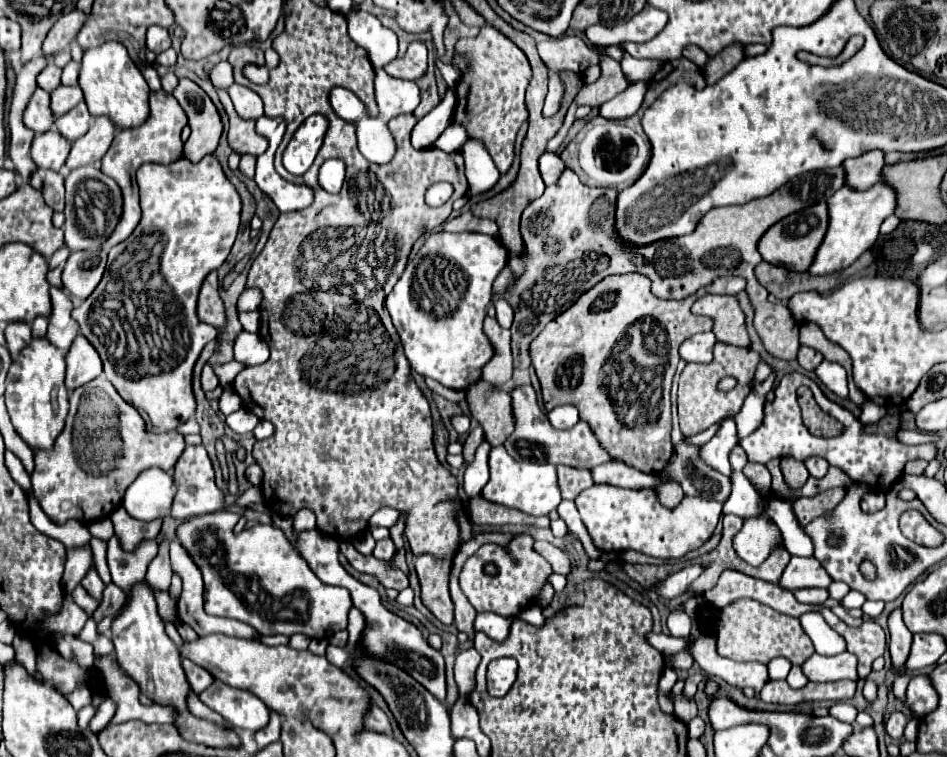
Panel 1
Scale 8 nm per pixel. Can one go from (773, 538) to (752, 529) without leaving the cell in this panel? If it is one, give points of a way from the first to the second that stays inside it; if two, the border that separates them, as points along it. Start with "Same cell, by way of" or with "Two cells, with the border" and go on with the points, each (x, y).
Same cell, by way of (762, 532)

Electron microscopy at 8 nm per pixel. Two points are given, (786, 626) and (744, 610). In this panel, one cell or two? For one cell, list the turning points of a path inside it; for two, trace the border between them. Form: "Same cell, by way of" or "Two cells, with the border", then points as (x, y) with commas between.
Same cell, by way of (765, 619)

